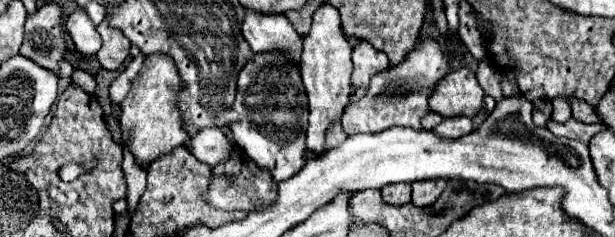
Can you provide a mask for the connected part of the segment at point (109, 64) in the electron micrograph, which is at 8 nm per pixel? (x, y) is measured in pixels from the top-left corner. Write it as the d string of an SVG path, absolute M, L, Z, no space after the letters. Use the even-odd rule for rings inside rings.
M104 19L98 25L98 33L102 35L102 49L96 53L100 65L108 71L120 69L122 63L128 59L130 41L126 39L126 35L120 29L110 27L108 19Z

